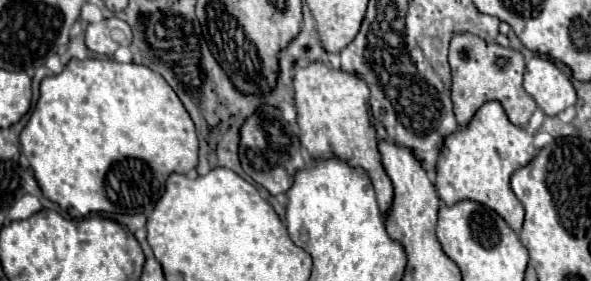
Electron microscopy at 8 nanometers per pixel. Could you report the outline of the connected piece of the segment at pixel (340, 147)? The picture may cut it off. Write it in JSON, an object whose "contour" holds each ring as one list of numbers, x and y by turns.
{"contour":[[309,62,305,68,295,64,293,90,301,144,313,158,339,156,351,166,365,168,373,180,379,208,385,214,393,200,393,186,377,150,377,136,369,106,369,86,365,80,359,74,345,74,343,70,329,68,325,62]]}

